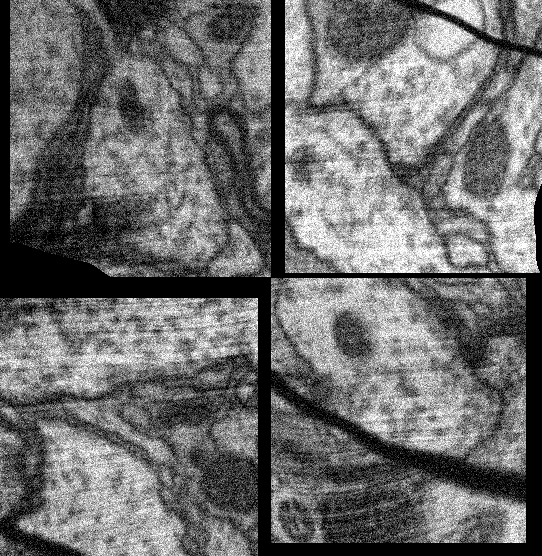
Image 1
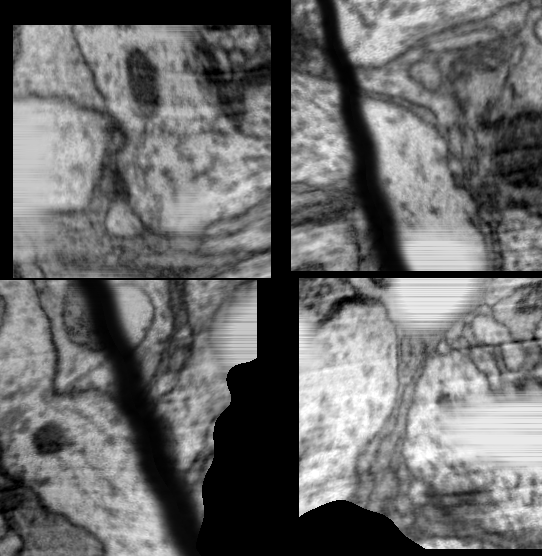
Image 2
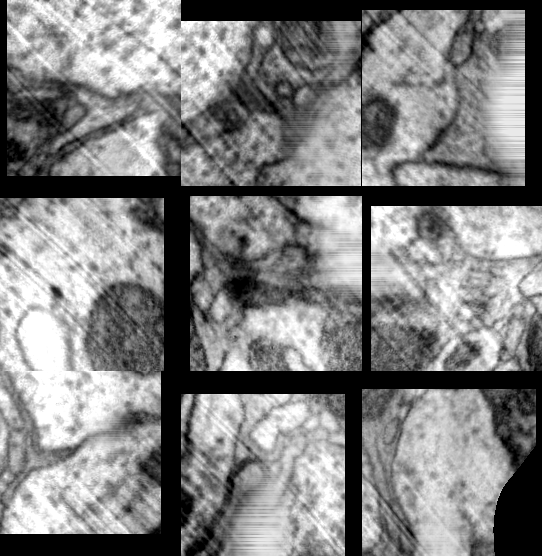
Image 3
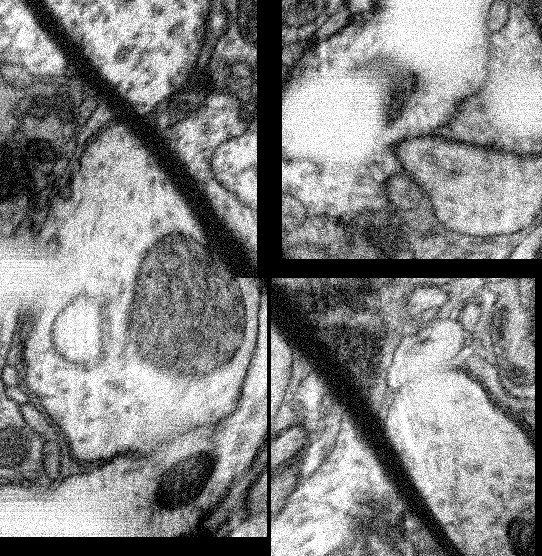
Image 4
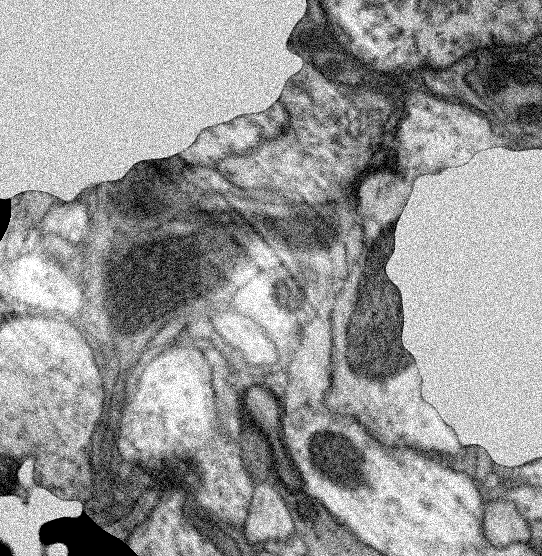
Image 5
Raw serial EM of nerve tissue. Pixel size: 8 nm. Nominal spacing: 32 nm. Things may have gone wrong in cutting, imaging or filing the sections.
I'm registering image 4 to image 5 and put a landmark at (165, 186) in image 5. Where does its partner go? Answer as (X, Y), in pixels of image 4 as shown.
(362, 249)

